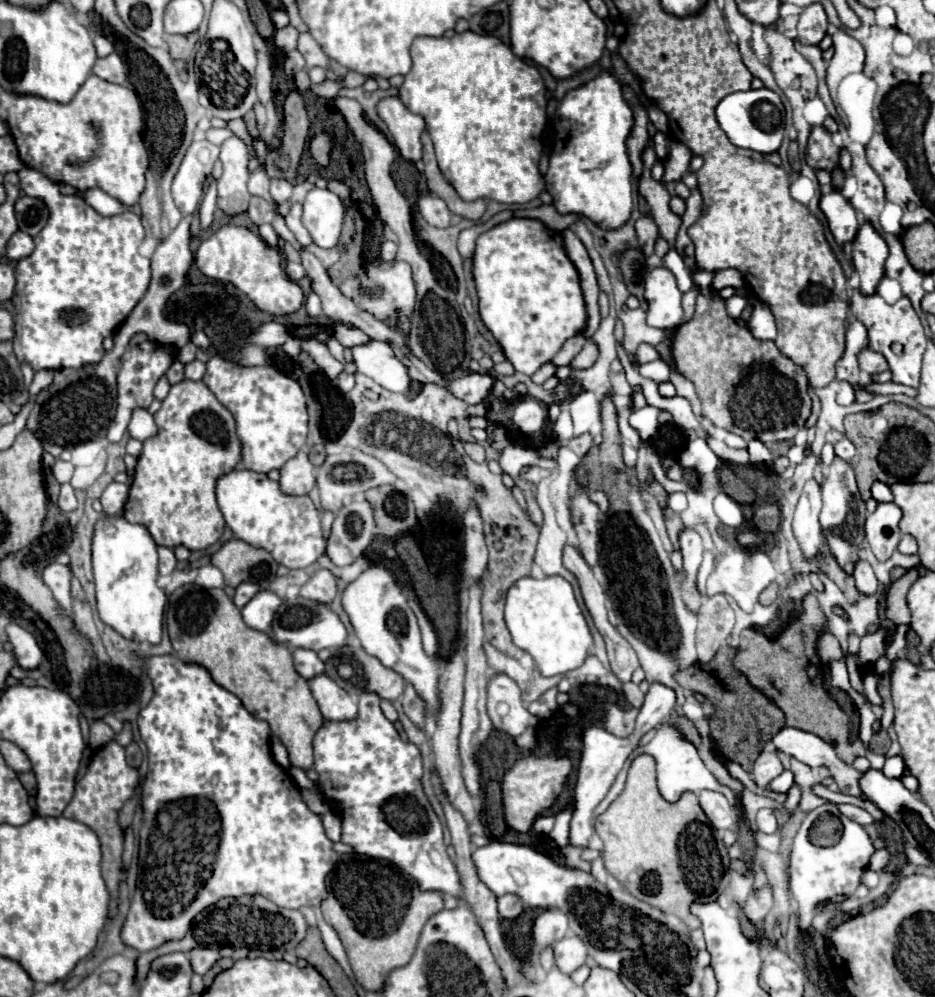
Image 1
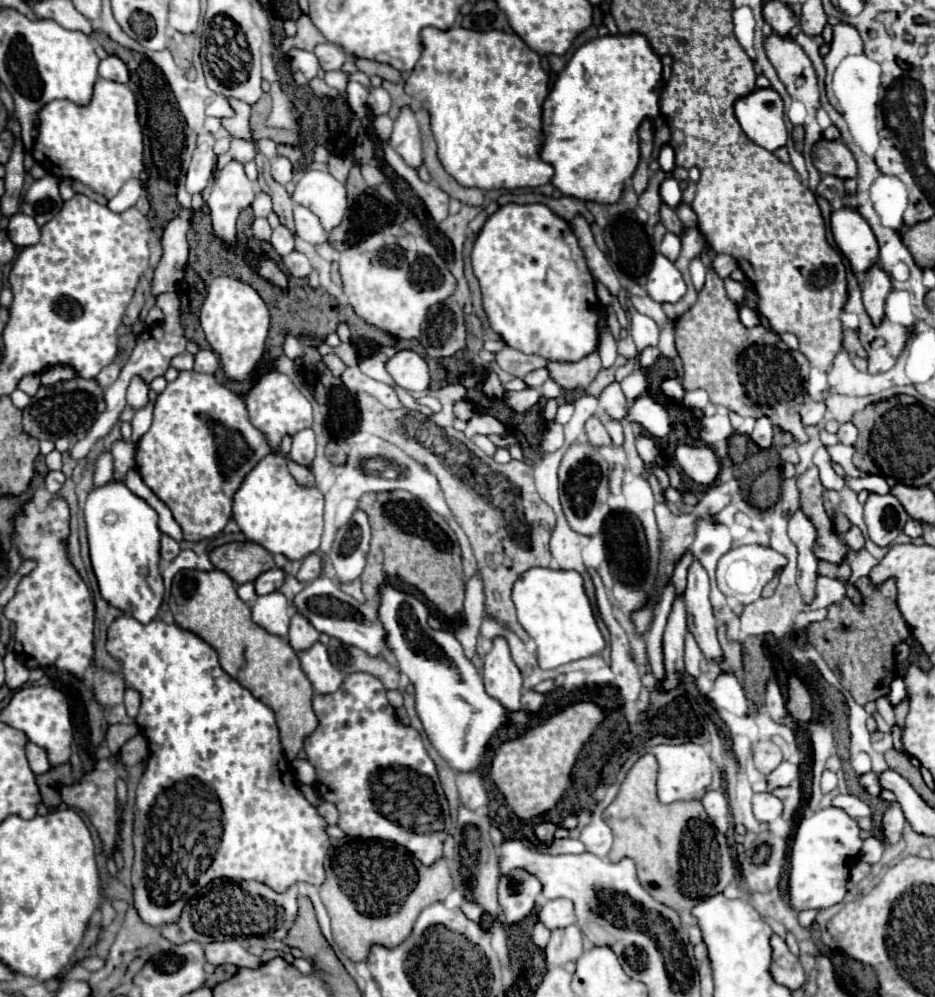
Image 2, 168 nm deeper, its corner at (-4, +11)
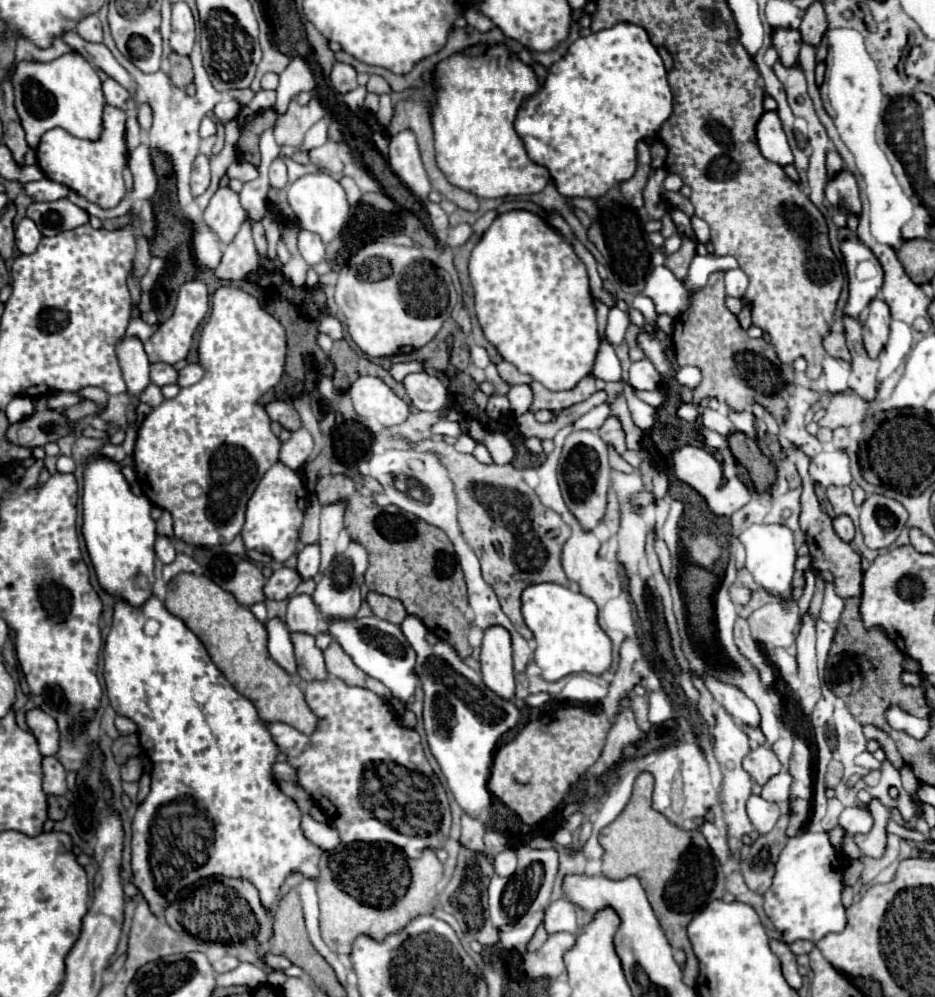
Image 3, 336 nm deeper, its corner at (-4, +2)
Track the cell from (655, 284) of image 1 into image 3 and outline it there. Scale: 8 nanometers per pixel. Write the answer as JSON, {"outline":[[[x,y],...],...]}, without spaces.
{"outline":[[[666,266],[655,267],[646,277],[644,294],[654,300],[658,314],[672,318],[678,318],[690,306],[688,290]]]}

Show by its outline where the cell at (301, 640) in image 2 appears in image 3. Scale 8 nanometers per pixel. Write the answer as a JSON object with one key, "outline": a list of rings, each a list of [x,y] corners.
{"outline":[[[294,594],[288,600],[288,610],[284,618],[290,632],[306,632],[316,634],[320,624],[320,614],[316,614],[316,606],[308,594]]]}

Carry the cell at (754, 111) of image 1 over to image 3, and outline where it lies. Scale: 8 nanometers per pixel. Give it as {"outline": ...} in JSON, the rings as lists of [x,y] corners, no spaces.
{"outline":[[[766,112],[760,118],[756,126],[756,134],[758,134],[758,148],[766,160],[776,162],[780,166],[794,162],[786,134],[782,130],[782,122],[776,112]]]}

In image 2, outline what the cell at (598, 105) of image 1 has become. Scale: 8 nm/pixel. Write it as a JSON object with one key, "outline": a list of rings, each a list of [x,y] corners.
{"outline":[[[618,35],[598,37],[582,45],[566,69],[558,75],[550,95],[544,101],[544,135],[546,143],[542,159],[554,167],[552,185],[566,197],[592,203],[616,203],[624,193],[624,183],[636,171],[640,149],[638,149],[638,127],[644,117],[658,117],[658,95],[660,95],[660,59],[652,53],[646,37],[642,35]]]}

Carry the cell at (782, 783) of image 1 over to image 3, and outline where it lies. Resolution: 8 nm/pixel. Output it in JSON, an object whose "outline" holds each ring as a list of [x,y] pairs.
{"outline":[[[780,772],[776,776],[772,776],[764,786],[762,786],[762,798],[768,802],[776,802],[776,804],[786,804],[788,796],[790,796],[790,782],[792,776],[788,772]]]}

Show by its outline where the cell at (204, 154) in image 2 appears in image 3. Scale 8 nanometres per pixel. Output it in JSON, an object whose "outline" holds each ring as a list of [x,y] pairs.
{"outline":[[[200,154],[192,170],[192,194],[200,196],[206,192],[208,186],[210,186],[210,158]]]}

